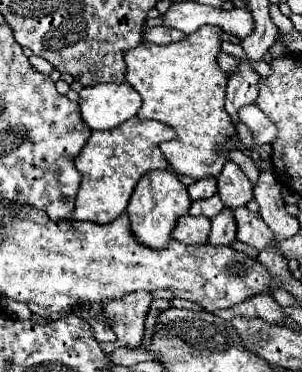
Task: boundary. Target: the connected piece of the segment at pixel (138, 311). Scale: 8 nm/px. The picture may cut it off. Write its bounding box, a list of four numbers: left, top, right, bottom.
[100,292,151,354]

